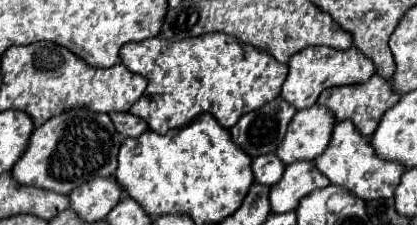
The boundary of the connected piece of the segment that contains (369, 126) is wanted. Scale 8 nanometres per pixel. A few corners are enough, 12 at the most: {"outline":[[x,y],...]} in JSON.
{"outline":[[391,79],[325,89],[317,103],[371,137],[399,101]]}

